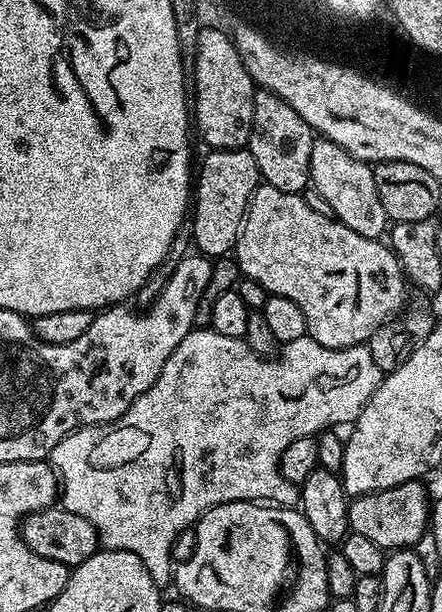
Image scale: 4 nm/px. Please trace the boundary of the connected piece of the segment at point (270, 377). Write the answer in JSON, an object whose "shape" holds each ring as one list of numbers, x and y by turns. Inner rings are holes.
{"shape":[[210,327,192,328,191,333,185,335,185,339,181,339,181,343,177,343,177,351,173,351,173,355,169,355,169,359,165,359,165,367,161,367,161,375,157,375,154,386,149,387,149,391,145,391,140,395,116,421,106,425,85,425,81,429,75,429,65,439,61,439,61,443,57,443,57,447,53,447,49,461,58,476,61,486,62,508,73,511,73,515,87,515,89,523,93,523,93,527,97,527,100,546,104,545,104,543,111,543,111,549,129,551,133,555,137,555,137,559,141,559,145,563,145,571,149,571,149,575,153,575,155,585,160,587,170,586,173,581,171,548,174,547,175,540,182,535,186,528,188,530,200,517,205,515,205,511,209,511,221,503,231,503,232,501,270,503,276,507,298,506,300,504,299,486,289,483,279,470,281,451,285,451,285,447,289,447,289,443,293,443,293,439,315,437,332,427,339,427,335,425,350,426,361,415,365,403,369,403,373,391,377,391,380,380,379,368,377,363,373,363,373,355,366,344,334,349,333,347,321,347,321,343,317,343,311,337,306,336,301,339,293,339,293,343,283,345,278,355,268,359,258,357,242,337,221,335],[173,447,179,447,179,449,181,447,195,447,197,451,203,451,203,455,201,455,203,463,205,463,205,451,211,453,211,461,209,461,211,467,205,473,207,475,207,479,203,483,205,487,201,489,201,493,197,493,197,495,203,495,203,497,195,499,195,493,191,491,191,483,189,483,189,489,185,491,185,497,181,499,177,509,169,511,169,505,167,505,165,493,163,493,163,477,165,477,165,491,169,491,169,499,179,497,177,491,173,489,173,457,171,457]]}

